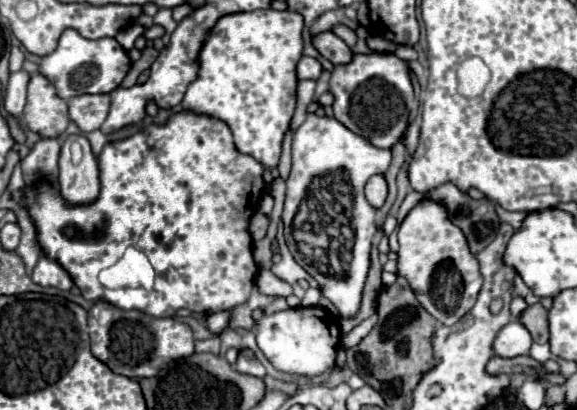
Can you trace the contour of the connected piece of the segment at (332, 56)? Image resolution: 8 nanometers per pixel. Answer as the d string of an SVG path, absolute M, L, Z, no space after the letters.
M320 32L312 38L314 48L332 64L346 64L352 60L352 50L334 32Z

